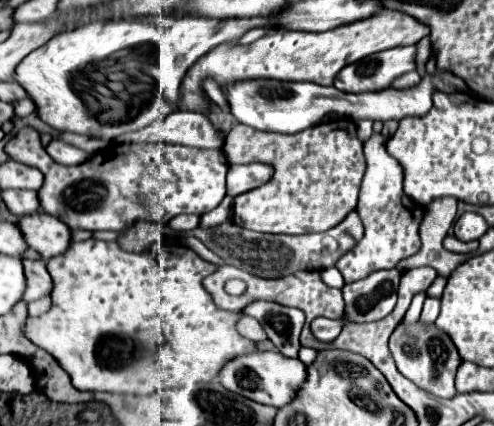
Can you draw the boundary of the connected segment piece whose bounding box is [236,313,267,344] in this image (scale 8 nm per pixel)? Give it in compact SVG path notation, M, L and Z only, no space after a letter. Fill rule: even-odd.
M246 313L240 315L240 319L238 319L238 323L236 323L236 329L238 329L238 333L240 333L242 337L252 339L256 344L259 341L267 339L266 332L262 325L260 325L254 317L250 317L250 315L246 315Z

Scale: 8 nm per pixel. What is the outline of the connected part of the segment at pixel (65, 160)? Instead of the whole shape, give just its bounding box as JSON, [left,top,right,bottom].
[46,139,90,165]

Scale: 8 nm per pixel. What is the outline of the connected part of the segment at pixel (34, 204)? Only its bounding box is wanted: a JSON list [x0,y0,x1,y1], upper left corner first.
[2,189,40,217]

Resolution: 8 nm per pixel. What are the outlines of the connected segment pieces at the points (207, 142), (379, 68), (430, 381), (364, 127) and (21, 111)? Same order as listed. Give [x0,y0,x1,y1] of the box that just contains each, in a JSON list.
[[154,111,224,149],[334,45,416,93],[390,323,462,399],[356,120,373,143],[14,99,36,117]]

